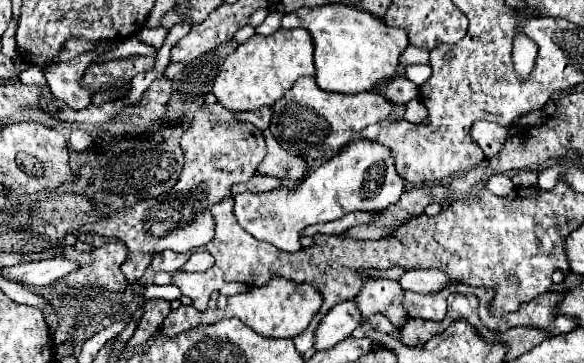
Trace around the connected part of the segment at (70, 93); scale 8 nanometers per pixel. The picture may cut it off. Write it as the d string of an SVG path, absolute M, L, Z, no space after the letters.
M106 44L98 52L88 52L66 64L48 64L44 68L44 74L48 80L50 92L56 94L56 98L62 100L72 110L86 108L90 104L92 96L90 96L90 92L84 92L84 88L80 88L80 78L96 56L100 56L102 52L112 50L112 48L114 48L114 44Z

